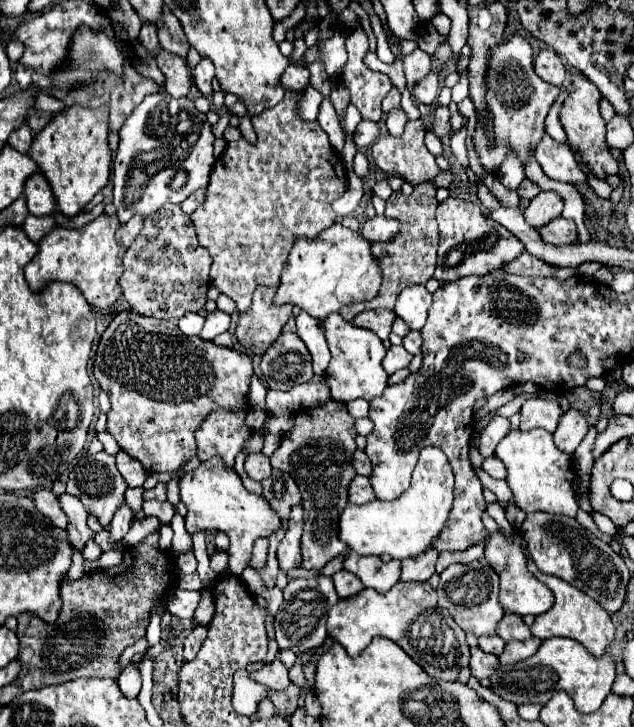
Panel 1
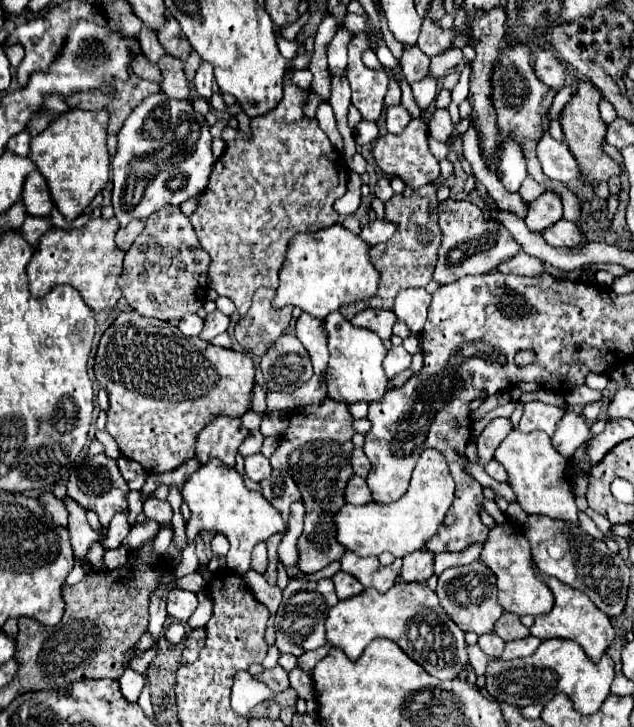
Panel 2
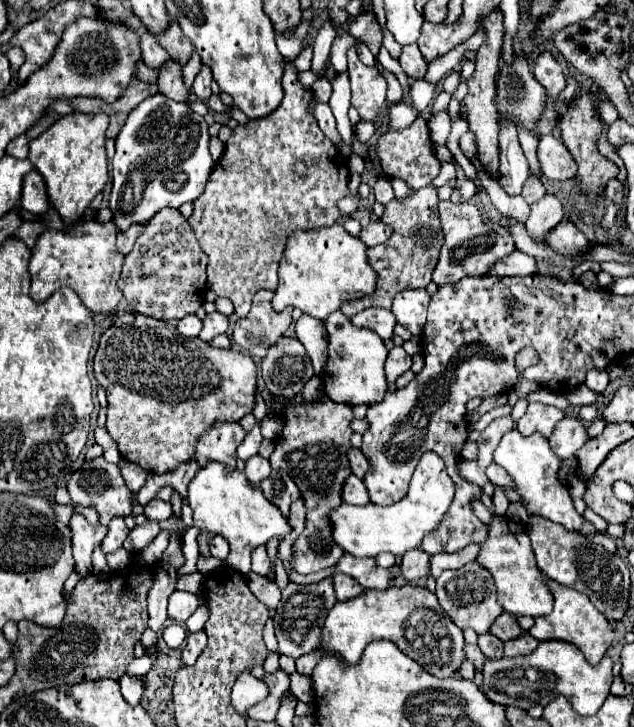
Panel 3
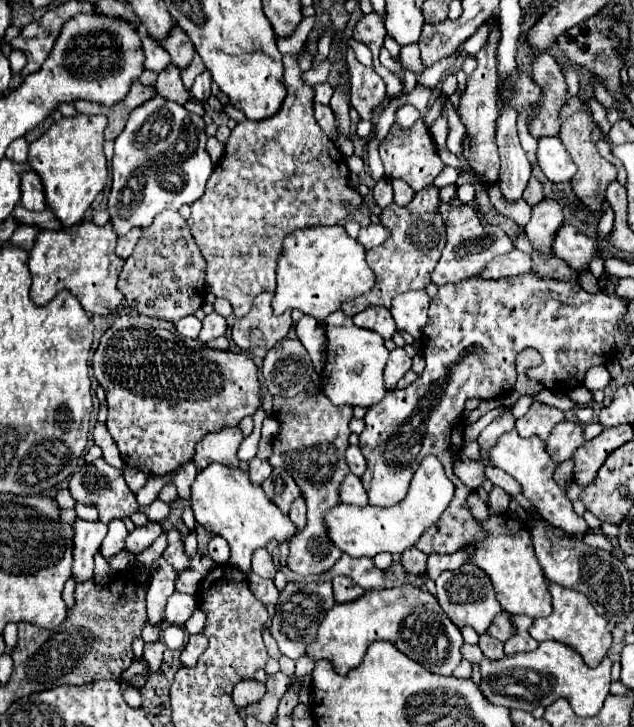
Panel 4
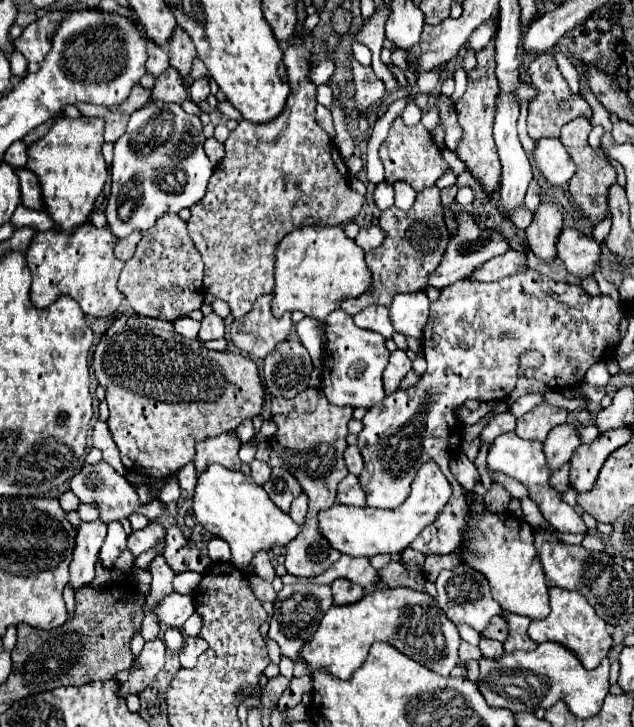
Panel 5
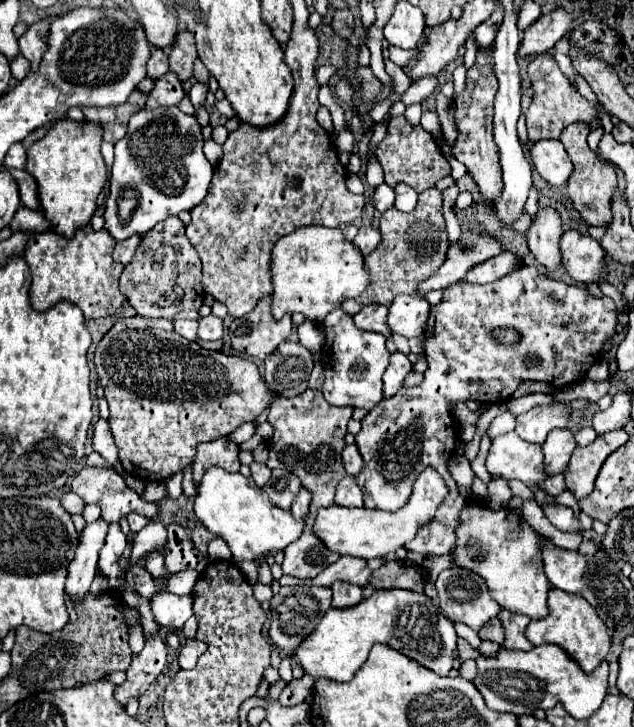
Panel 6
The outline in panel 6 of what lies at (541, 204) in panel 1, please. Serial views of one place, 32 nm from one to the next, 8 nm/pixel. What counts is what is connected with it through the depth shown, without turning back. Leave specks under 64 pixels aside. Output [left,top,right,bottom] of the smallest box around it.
[526,206,562,270]

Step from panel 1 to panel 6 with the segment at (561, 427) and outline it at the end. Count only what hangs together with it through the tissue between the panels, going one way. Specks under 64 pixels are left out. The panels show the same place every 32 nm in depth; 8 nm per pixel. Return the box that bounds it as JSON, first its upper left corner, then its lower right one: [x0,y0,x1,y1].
[542,428,576,476]

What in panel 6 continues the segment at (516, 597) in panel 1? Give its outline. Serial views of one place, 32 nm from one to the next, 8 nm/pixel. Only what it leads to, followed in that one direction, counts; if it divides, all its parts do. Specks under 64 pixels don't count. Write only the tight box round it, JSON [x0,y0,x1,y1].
[452,502,550,618]

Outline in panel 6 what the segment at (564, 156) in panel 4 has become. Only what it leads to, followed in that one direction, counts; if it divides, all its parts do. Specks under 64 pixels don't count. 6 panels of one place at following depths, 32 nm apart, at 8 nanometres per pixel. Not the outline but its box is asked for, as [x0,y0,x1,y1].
[530,140,572,186]

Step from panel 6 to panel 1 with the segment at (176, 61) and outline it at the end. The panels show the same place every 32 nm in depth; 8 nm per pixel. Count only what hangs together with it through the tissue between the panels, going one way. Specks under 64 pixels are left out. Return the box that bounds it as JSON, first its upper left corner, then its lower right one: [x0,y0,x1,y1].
[158,6,190,56]

